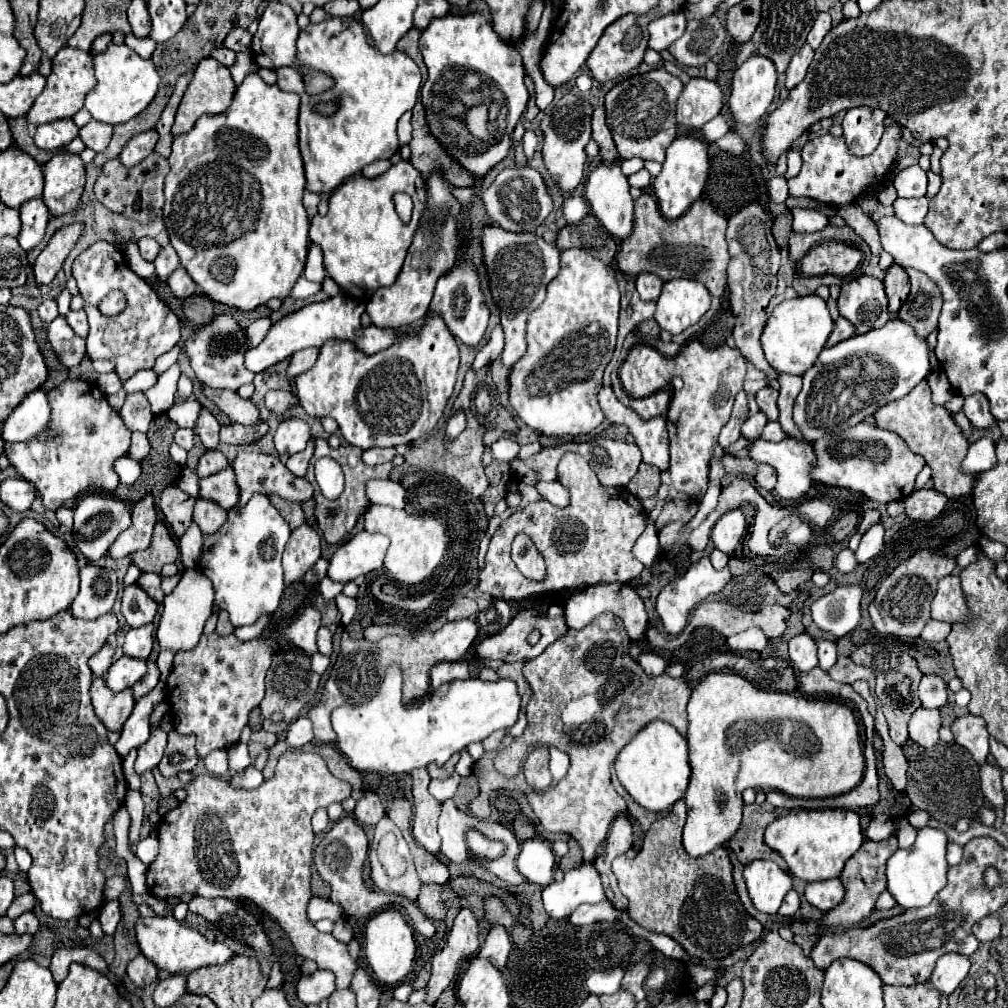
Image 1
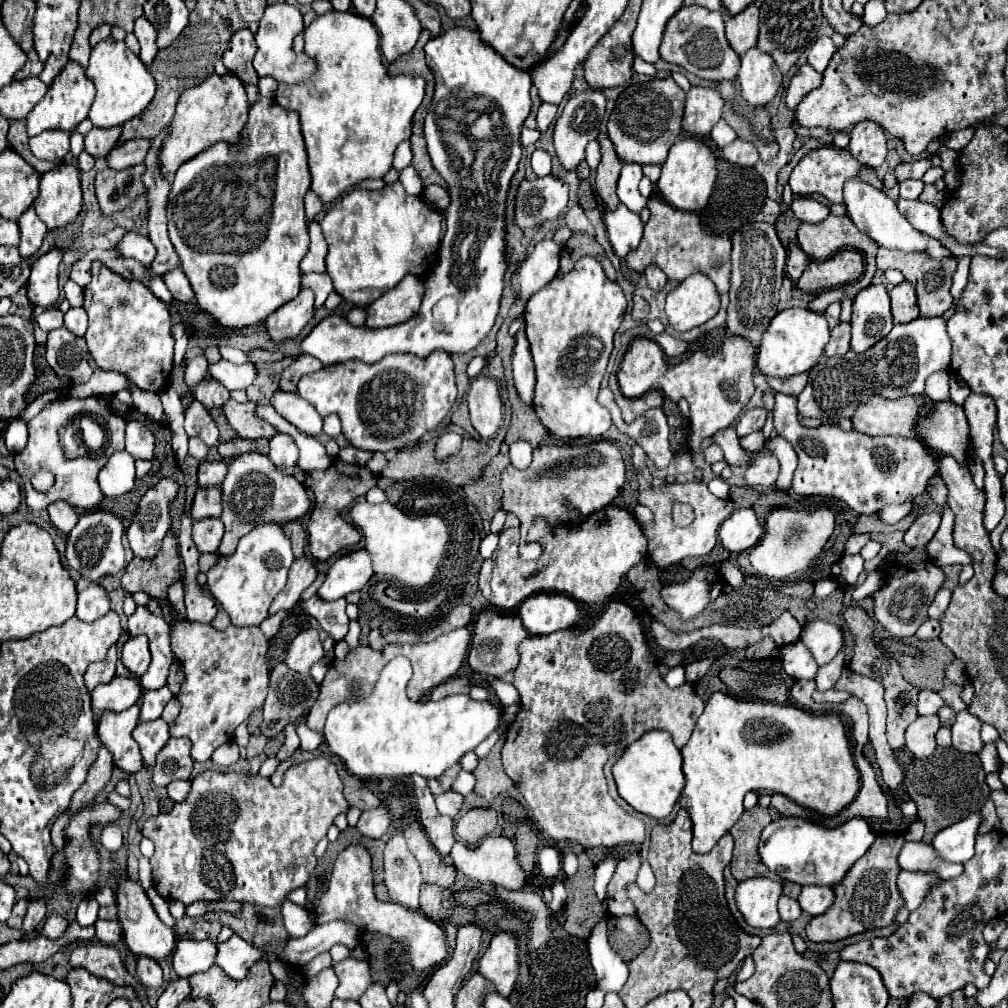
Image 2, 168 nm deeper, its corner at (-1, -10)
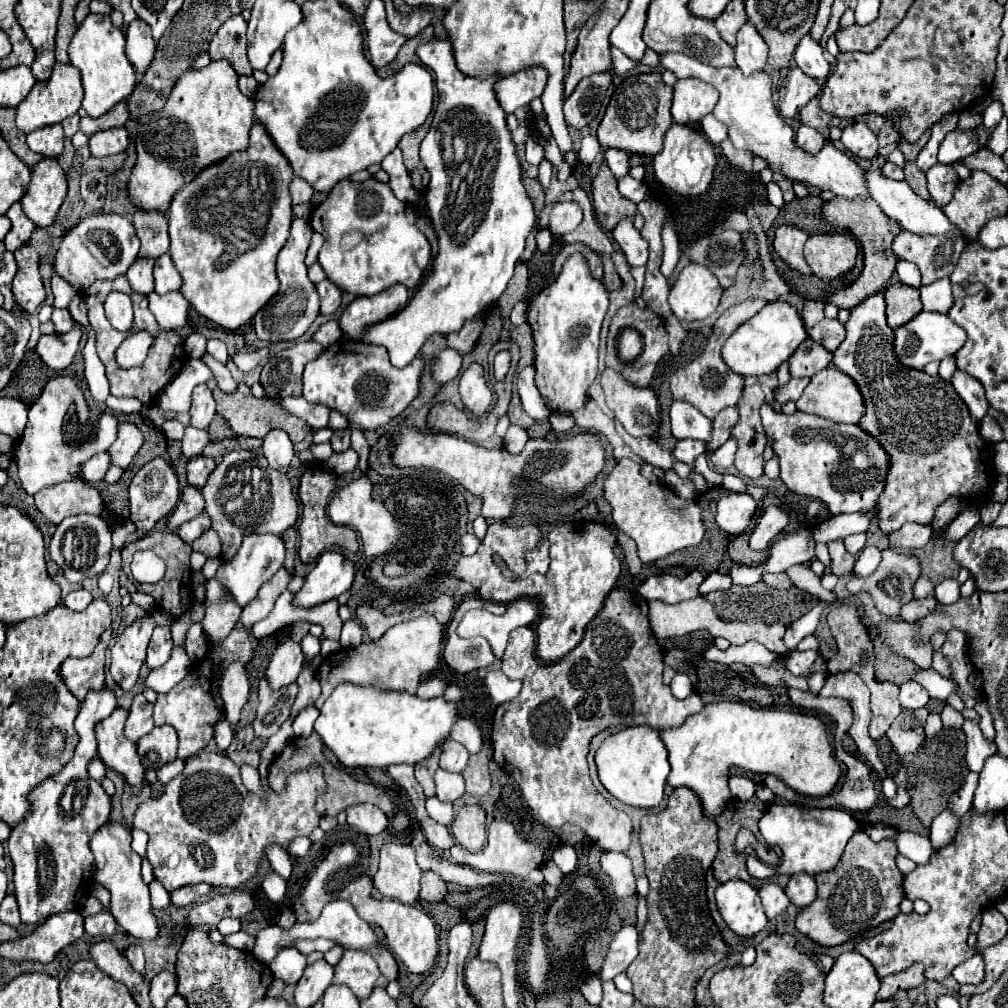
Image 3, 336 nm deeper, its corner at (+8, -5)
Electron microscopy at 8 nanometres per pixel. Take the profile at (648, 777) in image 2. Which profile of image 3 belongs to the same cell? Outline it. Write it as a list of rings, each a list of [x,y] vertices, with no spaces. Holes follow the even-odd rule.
[[[629,726],[605,738],[595,754],[599,780],[609,794],[627,806],[657,808],[663,800],[663,788],[669,774],[667,748],[659,738],[659,730],[649,726]]]

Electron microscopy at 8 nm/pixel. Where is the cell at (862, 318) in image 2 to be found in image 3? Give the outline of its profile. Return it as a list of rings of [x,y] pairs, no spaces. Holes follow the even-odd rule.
[[[883,294],[867,298],[853,312],[845,326],[847,338],[833,352],[833,366],[843,374],[851,376],[859,386],[865,402],[865,414],[857,424],[869,436],[873,436],[889,458],[889,470],[885,476],[885,486],[877,498],[877,526],[883,534],[891,534],[901,528],[905,522],[931,524],[935,518],[937,506],[941,506],[951,496],[963,498],[979,508],[989,502],[993,488],[993,444],[985,442],[979,434],[979,422],[973,422],[967,404],[959,398],[951,382],[941,376],[929,376],[923,370],[911,370],[899,364],[899,358],[893,352],[893,330],[885,320],[885,300]]]

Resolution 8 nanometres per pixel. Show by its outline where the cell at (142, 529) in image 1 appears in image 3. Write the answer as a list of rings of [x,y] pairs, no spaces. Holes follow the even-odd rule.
[[[153,458],[149,460],[133,478],[131,486],[129,486],[129,500],[131,500],[131,520],[137,526],[137,532],[147,534],[157,520],[165,518],[173,506],[179,500],[179,482],[177,482],[177,474],[171,468],[171,464],[165,458]]]

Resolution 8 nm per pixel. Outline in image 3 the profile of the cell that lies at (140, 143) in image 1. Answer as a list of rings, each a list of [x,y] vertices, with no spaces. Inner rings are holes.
[[[123,126],[121,128],[101,130],[101,132],[97,132],[97,134],[93,134],[89,138],[91,156],[97,156],[97,158],[125,152],[127,144],[129,144],[129,134],[127,134],[127,130]]]

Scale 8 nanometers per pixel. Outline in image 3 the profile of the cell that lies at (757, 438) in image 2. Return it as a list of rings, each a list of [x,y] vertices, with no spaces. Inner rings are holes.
[[[729,438],[723,446],[719,446],[715,452],[711,452],[711,462],[719,468],[729,468],[733,464],[735,450],[737,450],[737,442],[731,442],[731,438]]]

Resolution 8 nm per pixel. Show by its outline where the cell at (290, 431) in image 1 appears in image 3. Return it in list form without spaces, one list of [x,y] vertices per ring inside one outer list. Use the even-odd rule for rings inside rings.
[[[271,430],[265,440],[263,440],[263,446],[261,446],[261,452],[263,456],[267,458],[269,466],[275,468],[275,470],[281,470],[281,468],[287,468],[295,456],[293,452],[293,442],[289,440],[287,432],[283,430]]]

